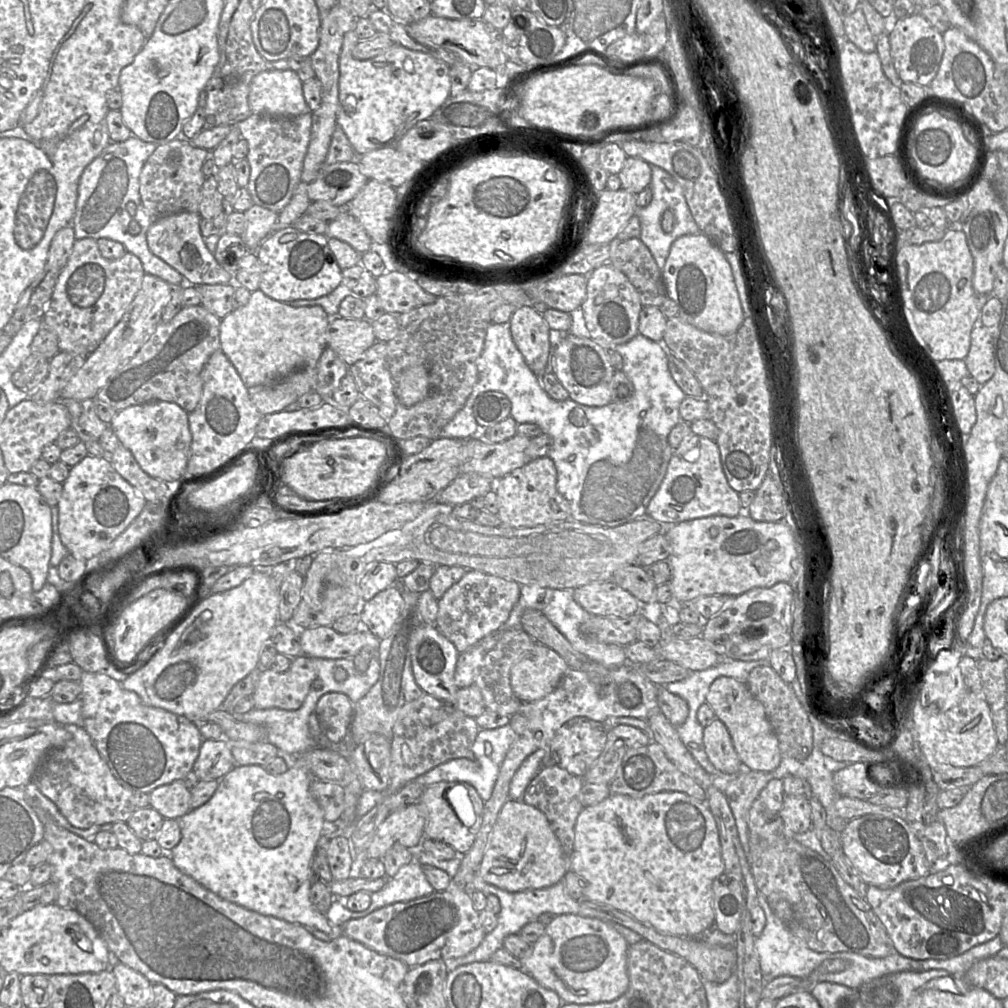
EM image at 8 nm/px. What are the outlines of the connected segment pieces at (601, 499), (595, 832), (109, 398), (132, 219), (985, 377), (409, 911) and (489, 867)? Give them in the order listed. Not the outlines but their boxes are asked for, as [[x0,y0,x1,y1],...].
[[440,321,687,528],[570,791,725,937],[95,304,221,412],[71,135,184,286],[964,326,995,384],[339,884,486,968],[478,800,567,892]]

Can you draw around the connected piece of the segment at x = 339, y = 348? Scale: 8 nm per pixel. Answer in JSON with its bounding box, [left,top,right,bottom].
[326,317,376,367]

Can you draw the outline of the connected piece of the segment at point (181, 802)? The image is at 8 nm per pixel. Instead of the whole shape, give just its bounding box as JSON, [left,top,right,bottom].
[150,780,191,820]

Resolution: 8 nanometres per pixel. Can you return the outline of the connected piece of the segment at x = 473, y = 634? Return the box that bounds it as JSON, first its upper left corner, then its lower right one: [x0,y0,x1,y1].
[434,570,521,654]

